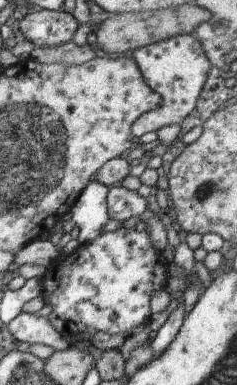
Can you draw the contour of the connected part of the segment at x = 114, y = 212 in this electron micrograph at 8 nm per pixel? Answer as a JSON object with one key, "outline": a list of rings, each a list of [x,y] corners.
{"outline":[[[122,186],[109,188],[107,205],[109,218],[122,222],[140,216],[148,209],[145,198],[140,197],[137,191],[130,191]]]}

